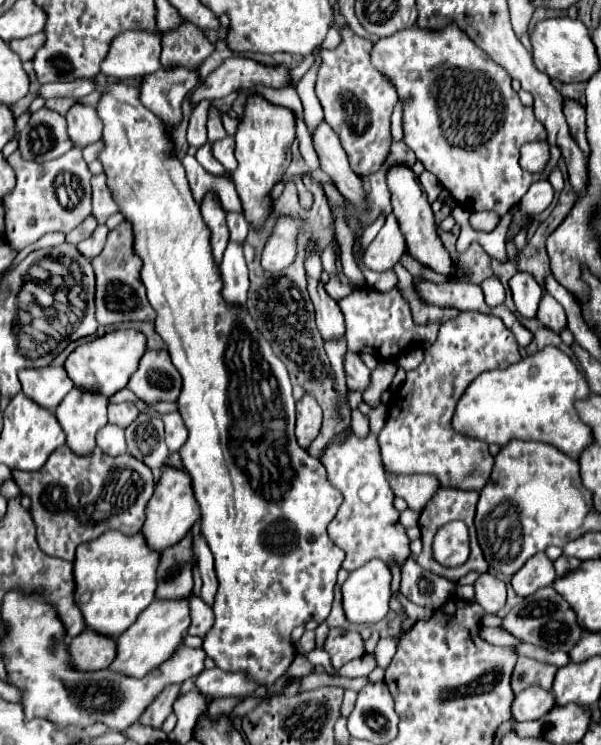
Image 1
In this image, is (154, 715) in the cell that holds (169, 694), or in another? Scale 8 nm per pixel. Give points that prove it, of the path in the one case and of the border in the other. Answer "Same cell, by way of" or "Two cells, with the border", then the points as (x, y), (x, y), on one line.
Same cell, by way of (166, 706)

